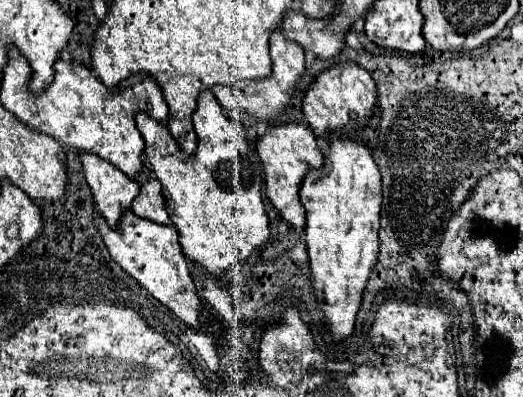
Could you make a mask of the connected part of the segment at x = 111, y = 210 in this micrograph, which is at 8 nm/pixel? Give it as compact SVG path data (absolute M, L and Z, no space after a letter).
M82 153L80 161L84 165L84 175L92 189L96 209L100 211L100 215L104 215L108 225L116 227L124 209L130 207L130 203L140 191L138 181L130 179L98 155Z

